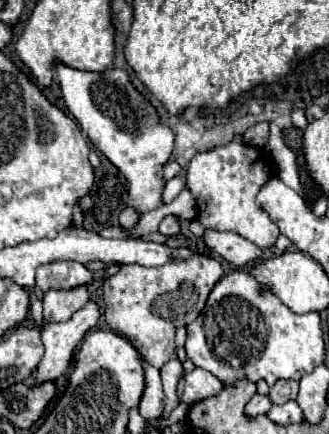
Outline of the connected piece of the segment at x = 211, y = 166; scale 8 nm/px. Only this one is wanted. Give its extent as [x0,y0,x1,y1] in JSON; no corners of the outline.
[186,143,278,249]

